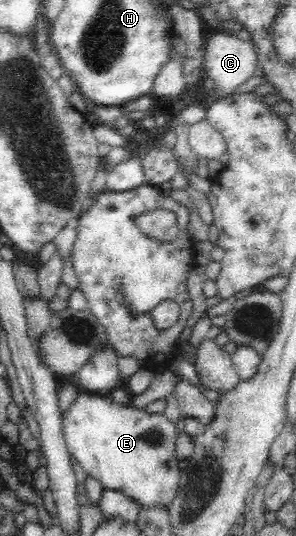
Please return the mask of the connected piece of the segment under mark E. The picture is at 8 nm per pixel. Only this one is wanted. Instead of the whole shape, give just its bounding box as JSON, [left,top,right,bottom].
[61,389,181,508]

